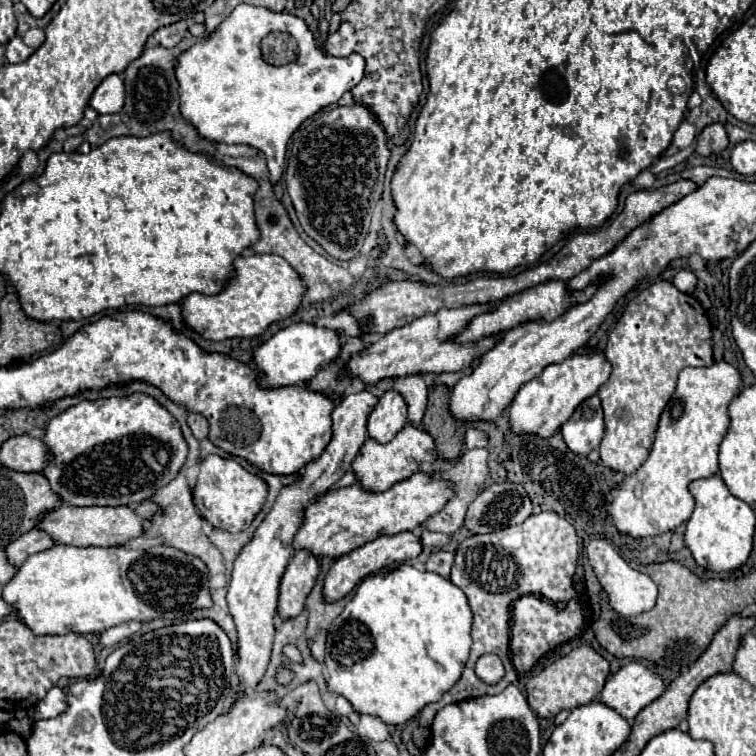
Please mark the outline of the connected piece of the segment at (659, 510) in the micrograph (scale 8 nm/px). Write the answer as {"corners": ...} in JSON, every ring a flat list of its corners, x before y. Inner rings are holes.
{"corners":[[723,360,715,362,709,368,683,368,679,372,675,394,661,414,661,420,659,420,659,426,655,432,655,440,653,440,647,460,641,464,641,468,637,472,625,476,625,480,617,488,613,488,605,494,605,514,609,516,611,524,617,528,619,534,641,540,641,538,649,538,649,536,659,536,663,532,671,532,679,524,689,520,695,500,689,494,687,486,697,478,709,478,719,472,717,450,719,450,719,444,721,444,721,440,727,432,727,426,729,426,727,406,737,396,739,386,741,386,739,372]]}

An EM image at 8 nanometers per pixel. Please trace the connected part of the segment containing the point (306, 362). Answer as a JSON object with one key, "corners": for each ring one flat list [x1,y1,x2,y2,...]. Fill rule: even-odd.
{"corners":[[291,324,277,334,273,334,267,342,263,342,253,352,253,362,259,374,261,388,283,388,283,386,299,386,313,378,321,368,335,360,339,354,339,336,335,330,317,328,313,324]]}

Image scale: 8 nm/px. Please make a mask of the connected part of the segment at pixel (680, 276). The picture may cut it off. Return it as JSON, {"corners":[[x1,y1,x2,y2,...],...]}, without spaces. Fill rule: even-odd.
{"corners":[[683,268,683,270,679,270,679,272,675,274,673,284,675,284,681,292,685,292,685,294,693,294,695,284,697,284,697,278,695,278,695,274,693,274,689,268]]}

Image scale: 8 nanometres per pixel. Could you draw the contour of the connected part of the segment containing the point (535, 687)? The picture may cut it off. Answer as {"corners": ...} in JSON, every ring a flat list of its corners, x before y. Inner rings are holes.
{"corners":[[577,646,567,656,549,664,541,674,527,682,527,702,541,718,553,718,561,710,573,710,593,702,609,676,609,662,589,646]]}

